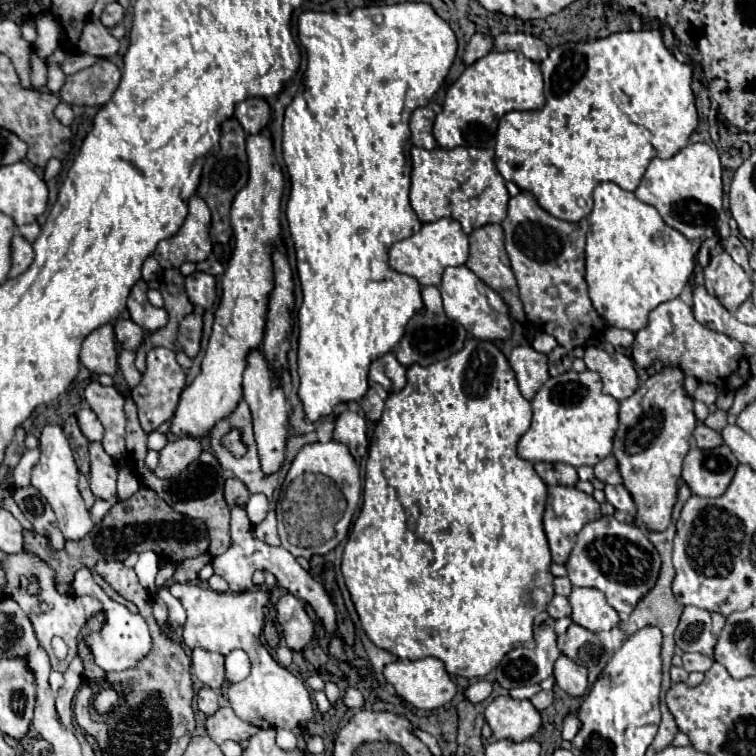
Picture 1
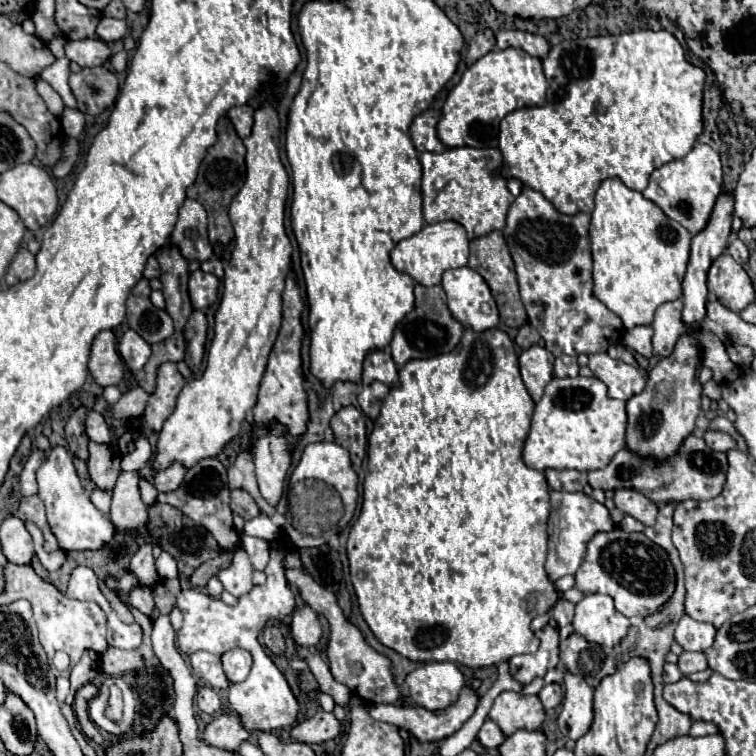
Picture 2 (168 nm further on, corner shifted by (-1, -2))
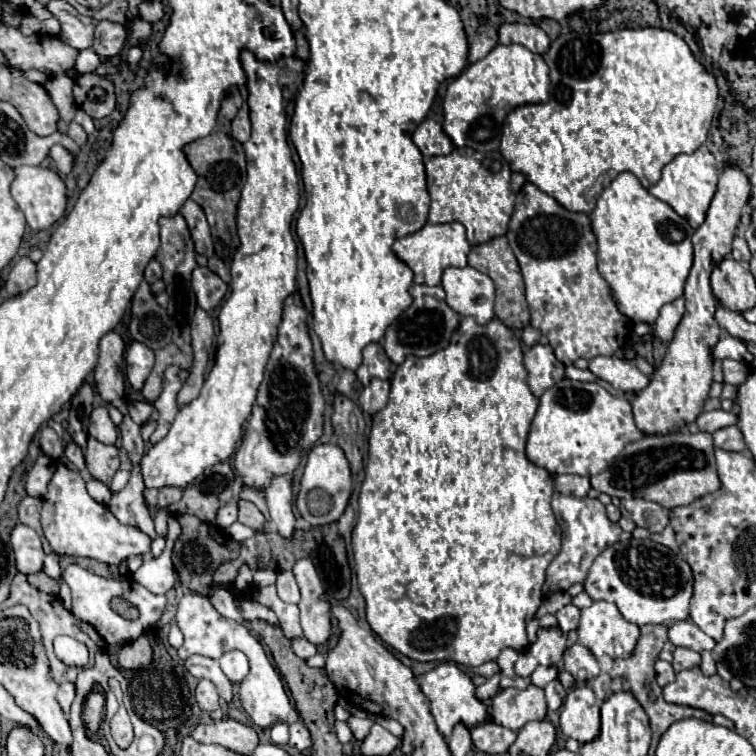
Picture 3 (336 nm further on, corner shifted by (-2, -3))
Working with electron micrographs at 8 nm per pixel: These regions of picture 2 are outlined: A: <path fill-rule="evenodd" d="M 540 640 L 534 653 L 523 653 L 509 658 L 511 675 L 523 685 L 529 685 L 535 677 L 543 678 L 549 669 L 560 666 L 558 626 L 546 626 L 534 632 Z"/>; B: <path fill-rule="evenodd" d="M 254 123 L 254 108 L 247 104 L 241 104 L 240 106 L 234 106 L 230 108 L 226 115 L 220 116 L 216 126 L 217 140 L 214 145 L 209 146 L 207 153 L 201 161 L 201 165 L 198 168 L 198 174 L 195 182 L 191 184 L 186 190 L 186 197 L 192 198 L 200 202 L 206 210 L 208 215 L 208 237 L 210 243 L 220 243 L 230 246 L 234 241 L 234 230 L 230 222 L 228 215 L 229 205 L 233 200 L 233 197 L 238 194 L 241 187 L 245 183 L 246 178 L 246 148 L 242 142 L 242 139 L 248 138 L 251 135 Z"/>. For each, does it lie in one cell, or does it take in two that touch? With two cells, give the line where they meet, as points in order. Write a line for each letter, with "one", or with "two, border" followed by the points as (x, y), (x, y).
A: one
B: two, border (227, 114), (235, 131), (242, 138)

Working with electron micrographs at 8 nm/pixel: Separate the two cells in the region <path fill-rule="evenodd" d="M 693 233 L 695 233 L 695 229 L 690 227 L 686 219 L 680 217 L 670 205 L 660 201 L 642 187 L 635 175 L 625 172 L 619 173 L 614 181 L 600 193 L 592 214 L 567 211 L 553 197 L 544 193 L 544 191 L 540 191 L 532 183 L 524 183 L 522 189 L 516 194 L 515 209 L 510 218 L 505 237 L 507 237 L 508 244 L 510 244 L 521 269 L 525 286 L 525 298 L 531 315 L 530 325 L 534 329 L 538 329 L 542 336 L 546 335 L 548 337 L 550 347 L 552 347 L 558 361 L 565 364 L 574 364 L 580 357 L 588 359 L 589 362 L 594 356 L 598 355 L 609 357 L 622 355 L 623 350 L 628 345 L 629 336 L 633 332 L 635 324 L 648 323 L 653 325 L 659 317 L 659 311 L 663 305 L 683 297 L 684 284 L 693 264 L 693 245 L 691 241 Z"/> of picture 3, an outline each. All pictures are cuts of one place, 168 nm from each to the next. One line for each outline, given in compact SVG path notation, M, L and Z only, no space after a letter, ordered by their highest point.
M619 173L598 196L592 214L592 231L597 240L597 269L610 288L620 313L635 324L653 325L663 305L683 297L684 284L693 264L692 229L670 205L647 191L632 173Z
M530 182L524 183L516 194L515 209L505 237L519 263L525 286L525 298L531 315L530 325L548 337L558 361L569 364L594 356L619 356L628 345L635 323L620 313L610 293L608 283L597 269L597 240L592 231L589 214L570 212L540 191Z

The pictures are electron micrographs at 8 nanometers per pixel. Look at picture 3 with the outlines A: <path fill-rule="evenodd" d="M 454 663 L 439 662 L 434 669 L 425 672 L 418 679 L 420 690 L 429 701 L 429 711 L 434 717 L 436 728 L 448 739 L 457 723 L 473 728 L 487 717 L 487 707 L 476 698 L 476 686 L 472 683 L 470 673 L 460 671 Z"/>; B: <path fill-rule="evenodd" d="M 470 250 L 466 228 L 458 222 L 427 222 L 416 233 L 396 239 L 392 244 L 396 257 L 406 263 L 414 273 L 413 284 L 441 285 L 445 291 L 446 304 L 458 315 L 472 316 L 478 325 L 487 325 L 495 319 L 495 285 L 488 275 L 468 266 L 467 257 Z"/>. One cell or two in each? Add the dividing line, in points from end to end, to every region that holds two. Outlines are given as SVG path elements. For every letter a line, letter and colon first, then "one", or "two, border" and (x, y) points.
A: one
B: two, border (467, 266), (449, 266), (441, 275), (441, 284)

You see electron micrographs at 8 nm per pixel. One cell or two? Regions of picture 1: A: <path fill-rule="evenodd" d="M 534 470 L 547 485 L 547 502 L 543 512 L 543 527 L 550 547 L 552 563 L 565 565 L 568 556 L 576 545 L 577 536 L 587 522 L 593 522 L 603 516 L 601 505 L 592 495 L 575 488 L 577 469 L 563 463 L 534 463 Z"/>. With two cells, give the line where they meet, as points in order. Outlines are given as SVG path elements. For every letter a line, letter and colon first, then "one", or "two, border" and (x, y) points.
A: two, border (574, 486), (554, 484), (547, 487)

